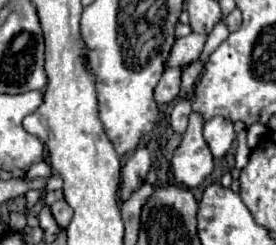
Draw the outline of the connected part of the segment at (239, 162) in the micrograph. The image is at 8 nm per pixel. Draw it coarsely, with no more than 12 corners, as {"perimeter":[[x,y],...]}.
{"perimeter":[[246,130],[238,134],[235,167],[242,170],[248,163],[250,148]]}

